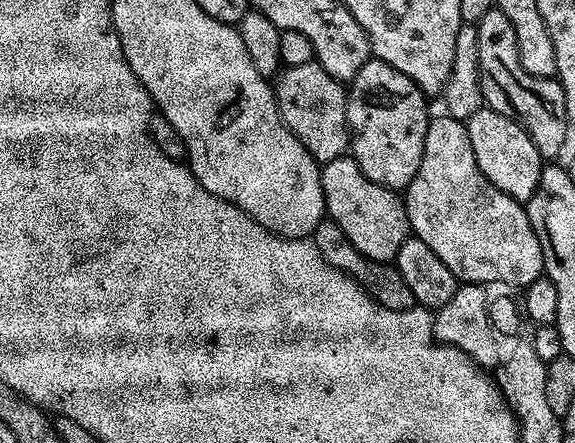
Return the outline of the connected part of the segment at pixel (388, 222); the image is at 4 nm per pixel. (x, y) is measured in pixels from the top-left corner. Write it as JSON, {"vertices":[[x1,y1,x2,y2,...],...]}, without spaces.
{"vertices":[[351,156,322,163,319,175,321,176,323,199,327,205,326,217,333,219,341,228,341,232,345,232,345,236,349,236,349,240,353,244,353,248,357,248,357,252,361,252,367,258,372,258,374,262,394,263,401,244,405,244,405,240,411,234,406,201,396,191,369,180,369,176,365,176,365,172,361,172,361,168]]}

